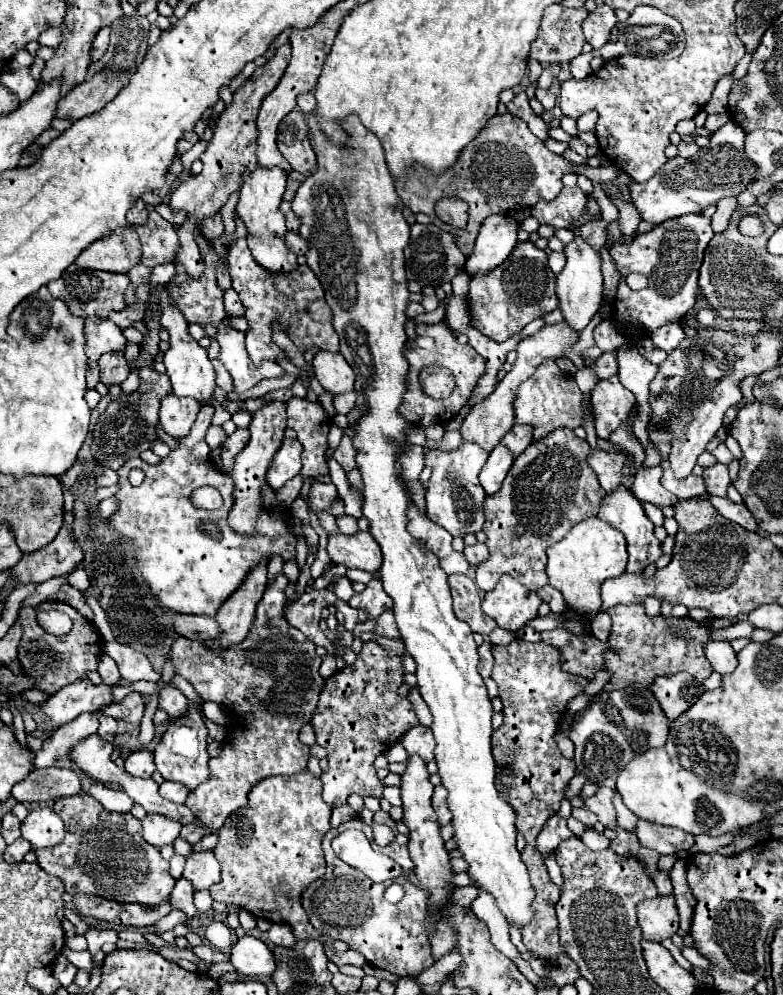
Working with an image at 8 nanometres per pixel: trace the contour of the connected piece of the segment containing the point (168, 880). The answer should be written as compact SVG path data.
M85 792L55 800L53 810L65 822L65 840L61 846L55 846L55 850L39 850L37 864L45 872L59 876L69 894L85 892L145 906L157 906L169 898L175 886L175 878L169 874L169 862L161 858L159 848L143 840L137 818L105 810Z

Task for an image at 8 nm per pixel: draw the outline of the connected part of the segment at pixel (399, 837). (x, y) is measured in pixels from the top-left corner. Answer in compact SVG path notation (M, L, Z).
M385 810L375 812L373 822L387 824L395 832L395 842L389 844L389 846L380 847L374 842L372 827L366 824L362 827L362 831L370 840L373 849L393 858L405 870L405 874L401 878L393 880L393 882L397 882L405 888L403 900L397 902L397 904L387 902L385 890L391 886L389 882L375 884L367 876L363 876L361 872L357 872L355 868L351 868L349 864L345 864L343 860L339 860L335 856L335 852L331 848L331 838L337 836L345 828L345 824L341 824L338 828L331 828L323 838L327 872L325 872L325 876L315 880L303 892L301 904L303 904L303 908L309 916L309 922L319 932L323 932L325 936L331 936L333 940L347 942L351 950L361 952L365 956L365 960L369 964L373 964L375 968L389 970L397 976L417 976L419 972L427 970L433 964L429 942L427 942L427 930L425 930L425 924L423 924L425 916L427 916L429 894L425 894L421 888L407 882L407 876L413 870L413 862L411 862L409 850L407 850L409 840L407 840L407 836L397 832L397 824L395 824L395 820L391 820L389 812L385 812Z

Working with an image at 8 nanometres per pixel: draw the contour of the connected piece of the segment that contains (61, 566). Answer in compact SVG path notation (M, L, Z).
M63 526L53 542L49 542L41 550L35 550L31 554L23 554L23 558L9 570L9 578L15 580L17 584L41 584L49 578L65 576L67 570L77 566L81 560L83 560L83 550L77 544L77 538L67 530L67 526Z

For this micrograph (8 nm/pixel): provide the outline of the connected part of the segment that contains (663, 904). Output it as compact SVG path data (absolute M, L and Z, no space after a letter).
M673 894L655 896L651 900L639 902L637 916L645 940L661 942L665 938L671 938L679 930L679 914Z

